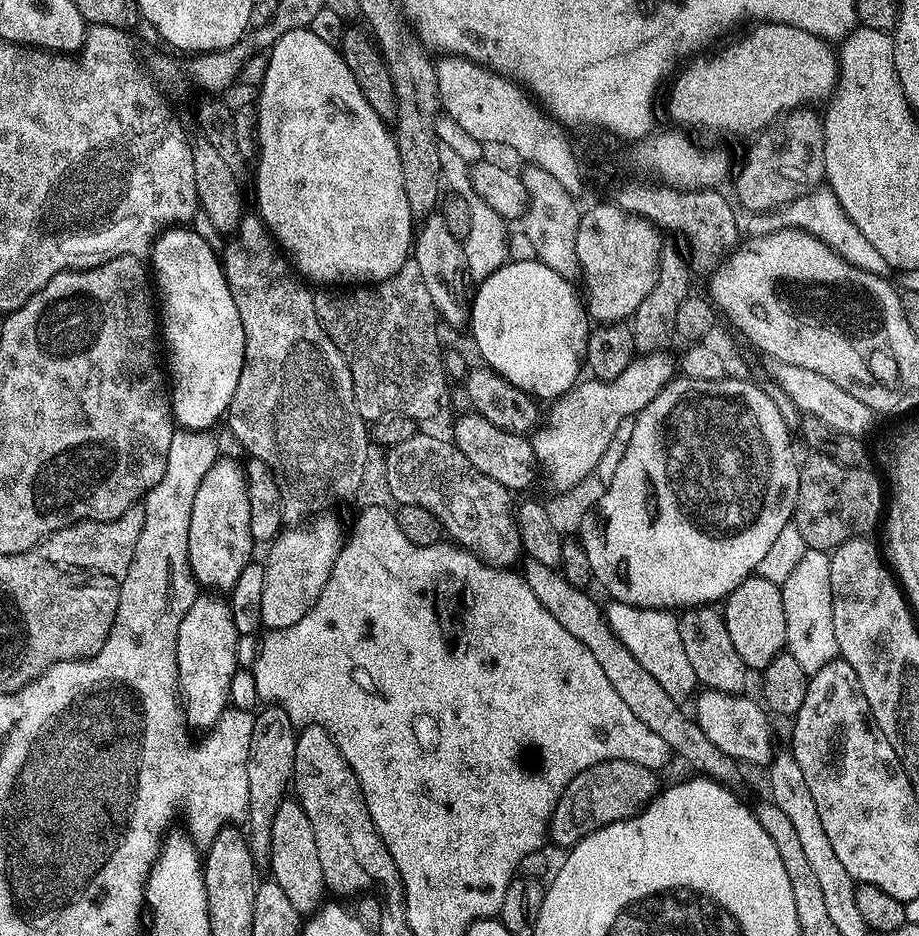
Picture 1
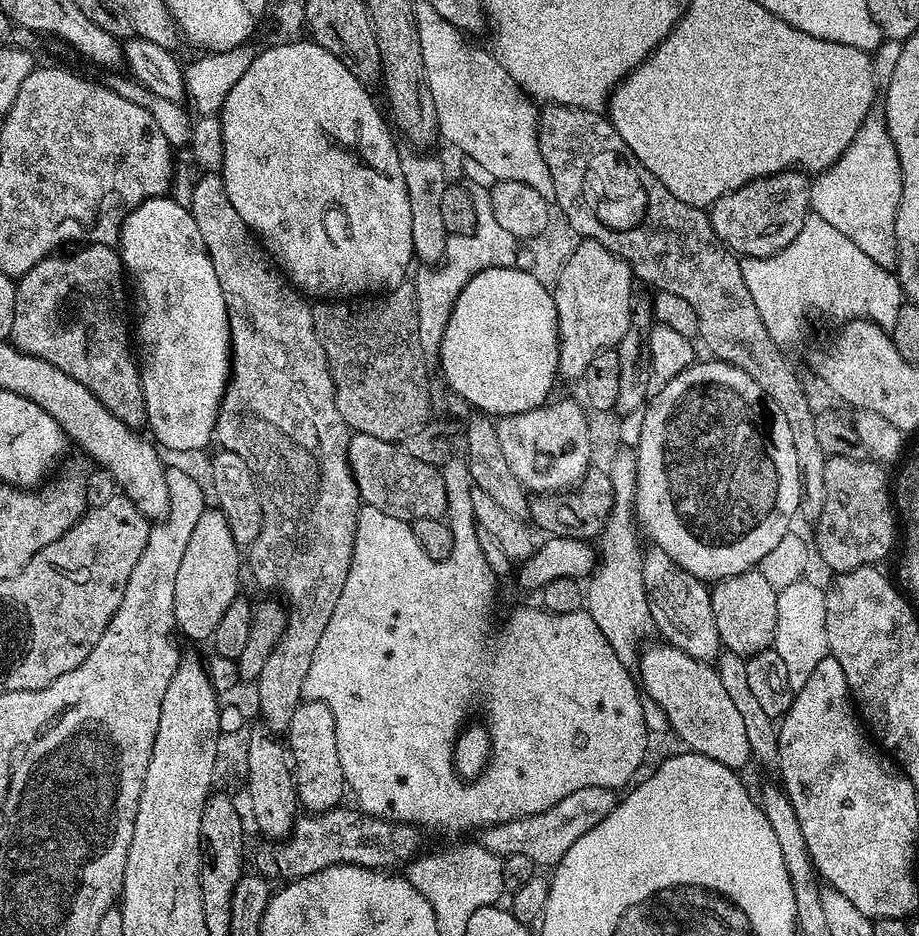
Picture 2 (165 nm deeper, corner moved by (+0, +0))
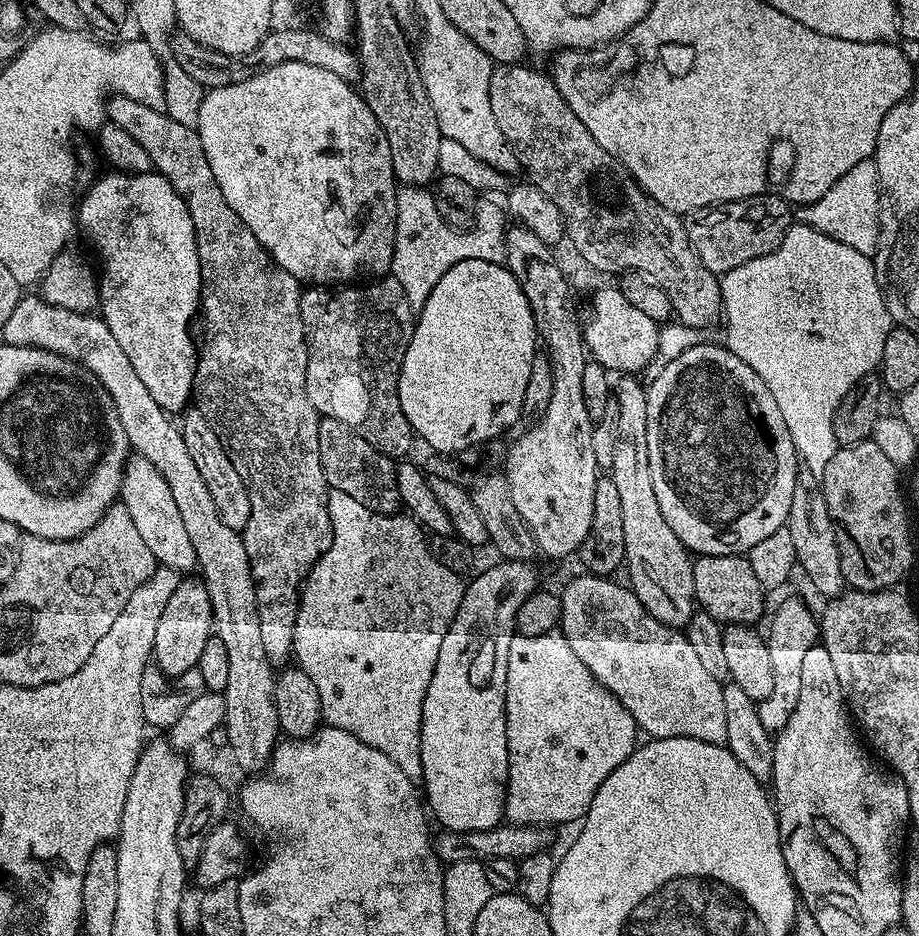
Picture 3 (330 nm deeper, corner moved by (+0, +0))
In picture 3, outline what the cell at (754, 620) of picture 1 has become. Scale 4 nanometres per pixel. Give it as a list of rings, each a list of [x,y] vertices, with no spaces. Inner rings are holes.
[[[747,555],[743,556],[701,556],[692,561],[694,590],[697,605],[706,614],[710,614],[721,625],[755,625],[756,619],[764,612],[766,589],[758,582]]]

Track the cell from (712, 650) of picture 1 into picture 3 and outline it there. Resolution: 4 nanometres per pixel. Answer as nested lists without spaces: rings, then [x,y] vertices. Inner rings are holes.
[[[624,374],[619,377],[614,384],[614,410],[618,412],[615,415],[616,429],[618,430],[618,446],[614,446],[614,462],[610,469],[610,475],[614,486],[618,486],[618,494],[622,505],[622,531],[626,538],[626,550],[624,551],[624,562],[626,565],[626,573],[628,572],[627,587],[632,589],[633,594],[638,598],[638,602],[642,602],[642,606],[649,614],[654,617],[660,624],[665,624],[677,630],[687,629],[688,623],[692,621],[692,616],[698,610],[696,602],[696,591],[694,590],[694,574],[692,573],[693,557],[687,548],[678,538],[678,534],[674,534],[674,530],[670,530],[670,525],[666,522],[666,518],[662,518],[662,506],[658,506],[658,494],[654,494],[654,474],[650,474],[650,446],[646,446],[646,426],[648,425],[648,415],[646,414],[646,402],[648,394],[645,385],[639,384],[637,377],[632,374]]]

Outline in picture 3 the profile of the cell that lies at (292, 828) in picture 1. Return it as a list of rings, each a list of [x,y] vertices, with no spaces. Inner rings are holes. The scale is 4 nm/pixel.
[[[24,294],[11,311],[10,318],[6,318],[2,332],[5,344],[45,348],[75,360],[98,377],[100,387],[114,402],[114,410],[118,410],[118,422],[122,422],[122,430],[126,430],[129,445],[153,463],[162,478],[166,478],[166,486],[170,486],[170,495],[178,506],[178,515],[186,525],[186,534],[190,534],[190,546],[194,546],[196,568],[204,575],[201,576],[202,583],[210,594],[214,634],[226,646],[226,654],[230,657],[230,675],[223,692],[226,704],[223,726],[229,732],[230,754],[236,759],[237,766],[245,768],[248,774],[263,773],[282,736],[276,709],[277,673],[266,658],[262,643],[254,578],[246,558],[244,537],[218,518],[214,498],[210,498],[206,481],[190,455],[183,431],[177,421],[175,424],[172,421],[175,419],[154,402],[150,390],[146,390],[142,378],[138,378],[134,366],[130,366],[130,358],[126,358],[122,346],[118,346],[114,334],[110,334],[110,326],[106,326],[99,315],[66,310],[57,304],[47,304],[39,295]],[[56,316],[60,316],[60,344],[56,344]]]

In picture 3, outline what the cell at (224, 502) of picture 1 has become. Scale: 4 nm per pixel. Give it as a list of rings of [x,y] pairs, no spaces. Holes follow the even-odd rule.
[[[188,578],[181,579],[178,590],[170,602],[166,602],[166,610],[162,610],[162,619],[158,622],[158,631],[154,634],[154,663],[165,677],[184,676],[195,669],[202,658],[202,649],[214,635],[212,623],[212,603],[210,594],[202,582],[191,584]]]

